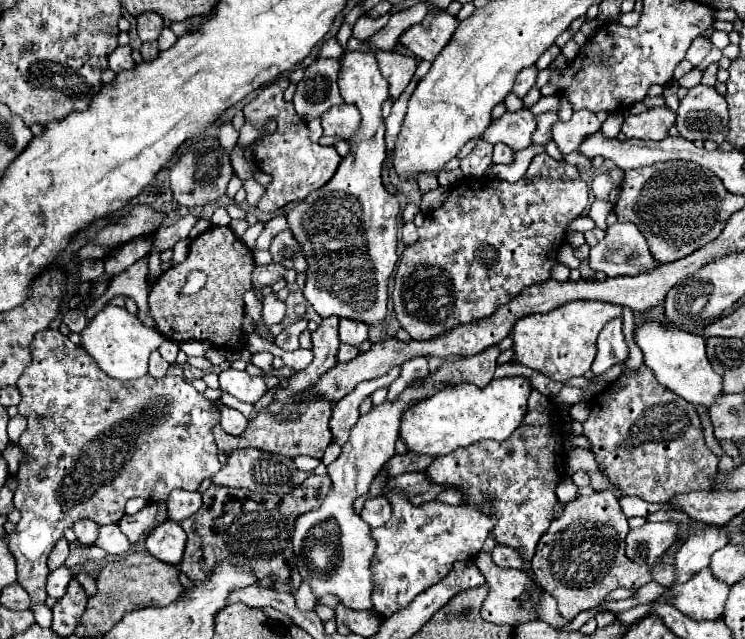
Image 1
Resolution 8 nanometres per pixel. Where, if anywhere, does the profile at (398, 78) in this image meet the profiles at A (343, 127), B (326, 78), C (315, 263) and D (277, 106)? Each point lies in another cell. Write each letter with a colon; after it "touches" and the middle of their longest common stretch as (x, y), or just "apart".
A: apart
B: apart
C: touches (381, 72)
D: apart

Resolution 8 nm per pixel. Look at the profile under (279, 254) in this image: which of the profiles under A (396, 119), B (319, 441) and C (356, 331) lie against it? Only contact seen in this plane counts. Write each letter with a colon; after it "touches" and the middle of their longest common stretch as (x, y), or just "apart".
A: apart
B: apart
C: apart

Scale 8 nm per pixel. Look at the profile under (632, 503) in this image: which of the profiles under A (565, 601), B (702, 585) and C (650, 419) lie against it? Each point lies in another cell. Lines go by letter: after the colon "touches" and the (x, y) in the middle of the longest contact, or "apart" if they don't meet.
A: touches (621, 509)
B: apart
C: touches (646, 500)

